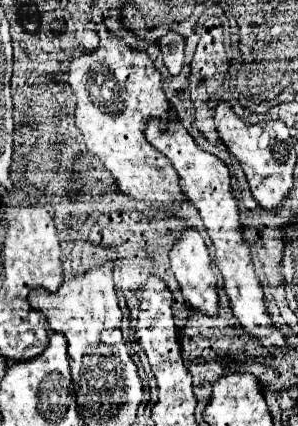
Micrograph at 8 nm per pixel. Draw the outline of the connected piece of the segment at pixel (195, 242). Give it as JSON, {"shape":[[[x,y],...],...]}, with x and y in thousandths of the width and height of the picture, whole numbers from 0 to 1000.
{"shape":[[[641,533],[607,542],[594,570],[567,589],[567,608],[574,608],[574,631],[587,641],[587,655],[601,660],[601,674],[614,683],[621,707],[634,707],[654,725],[668,725],[688,739],[728,739],[728,683],[721,683],[728,655],[721,655],[715,631],[708,631],[695,575],[688,575],[681,556],[668,552],[668,542],[641,538]]]}

